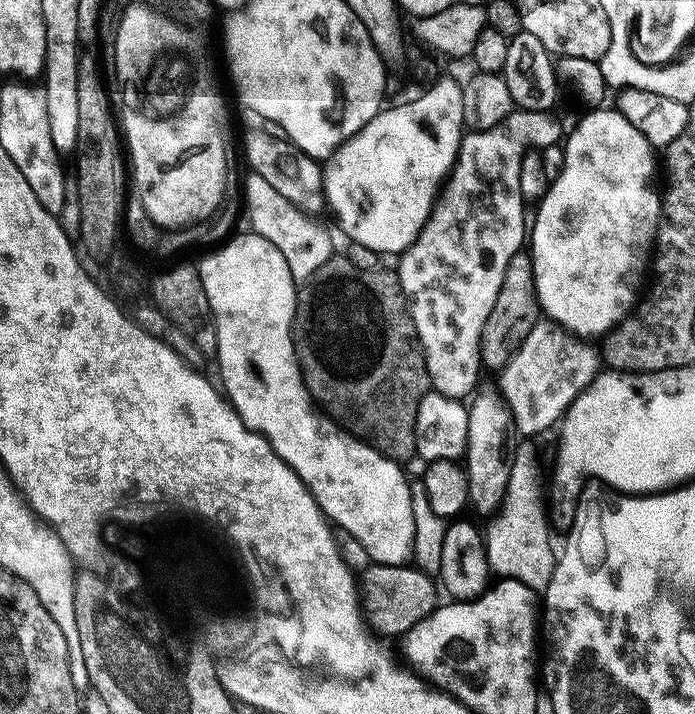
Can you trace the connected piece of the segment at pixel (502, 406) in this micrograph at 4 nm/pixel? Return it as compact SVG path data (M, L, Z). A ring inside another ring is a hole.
M499 391L475 393L468 408L468 447L466 467L468 470L468 499L471 507L480 512L495 513L504 497L504 487L510 478L510 451L508 431L514 428L512 409Z

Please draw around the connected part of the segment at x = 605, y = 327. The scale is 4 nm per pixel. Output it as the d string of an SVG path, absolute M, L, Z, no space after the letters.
M611 110L612 112L602 111L589 111L589 116L581 118L580 125L569 134L568 140L566 136L562 174L558 174L558 178L551 181L543 200L539 201L537 208L540 209L536 212L536 221L533 224L531 221L530 224L530 255L536 278L536 296L540 299L543 315L561 327L571 330L581 338L596 338L592 336L600 336L603 332L605 334L611 333L616 325L625 316L629 315L630 309L637 299L636 283L640 280L640 271L649 267L650 253L653 251L654 241L657 239L662 219L662 196L657 189L656 192L652 189L651 184L652 175L655 172L657 175L658 172L658 160L657 157L656 160L652 157L654 155L652 145L649 144L647 138L641 132L634 130L634 126L630 126L630 122L626 120L619 110Z

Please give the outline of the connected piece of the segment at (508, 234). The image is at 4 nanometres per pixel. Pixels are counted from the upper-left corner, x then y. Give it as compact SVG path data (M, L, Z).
M491 128L485 132L469 131L461 139L456 161L435 197L424 228L398 256L399 287L410 305L416 337L424 350L428 378L431 387L444 396L465 398L473 395L476 379L482 373L480 340L490 310L494 310L494 302L498 299L498 290L502 290L502 274L506 274L510 258L526 244L525 200L518 194L496 196L496 135L497 129Z

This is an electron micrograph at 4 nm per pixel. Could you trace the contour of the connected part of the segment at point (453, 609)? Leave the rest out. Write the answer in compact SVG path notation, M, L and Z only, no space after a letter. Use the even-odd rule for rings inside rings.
M497 579L489 587L487 592L477 596L475 600L462 600L459 602L441 603L424 620L420 620L403 637L404 652L408 655L408 660L417 673L426 674L437 689L443 690L449 696L456 697L457 694L464 694L464 684L460 682L460 674L456 672L456 688L454 688L454 670L431 670L438 662L438 654L442 646L454 636L454 638L464 638L464 640L474 640L474 638L486 638L484 632L490 632L488 626L500 622L500 618L512 616L520 618L522 614L528 614L528 606L538 606L537 593L530 586L526 586L517 580ZM436 636L438 636L438 646L436 646ZM434 644L434 646L432 646Z

